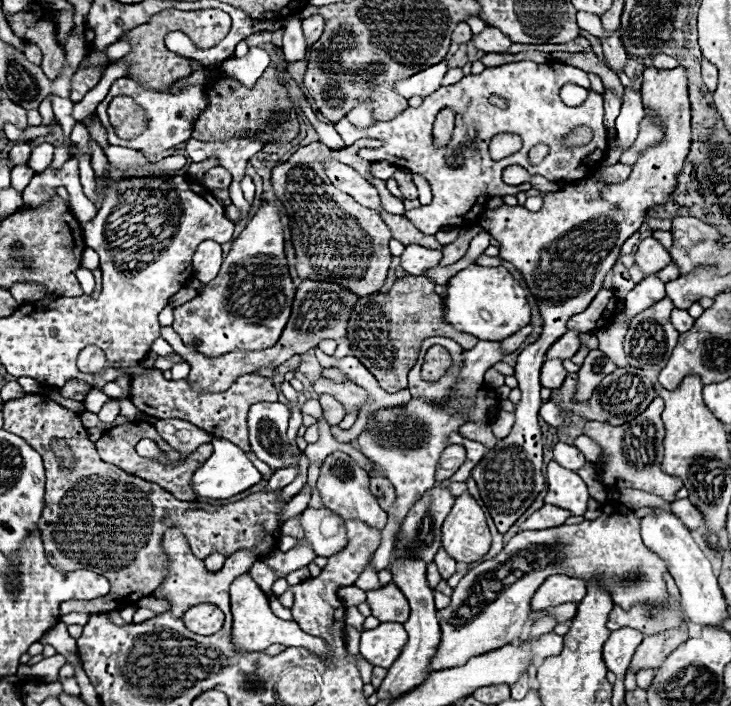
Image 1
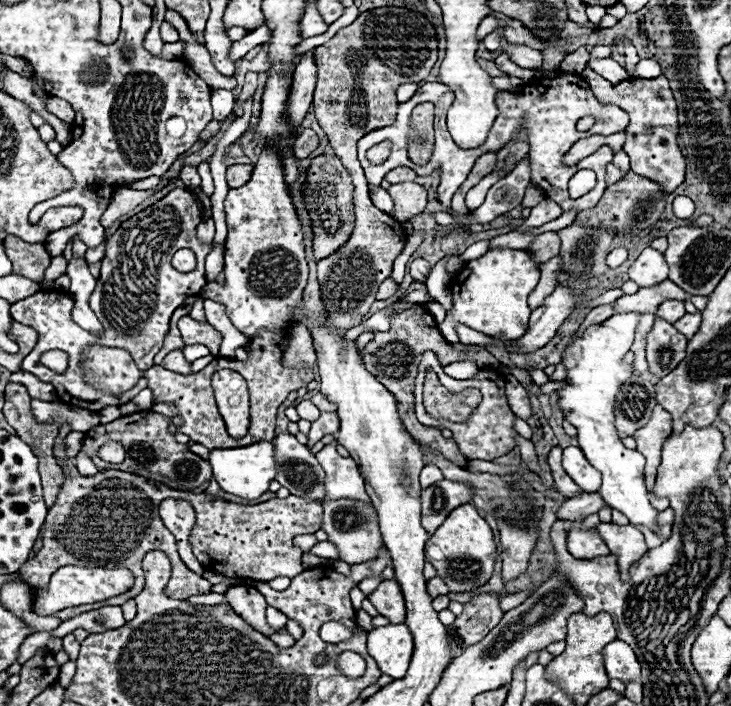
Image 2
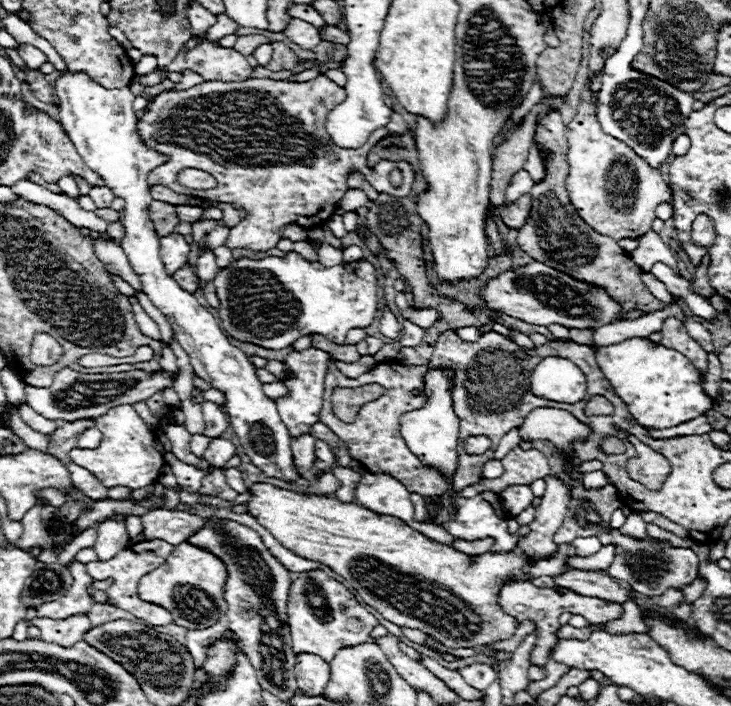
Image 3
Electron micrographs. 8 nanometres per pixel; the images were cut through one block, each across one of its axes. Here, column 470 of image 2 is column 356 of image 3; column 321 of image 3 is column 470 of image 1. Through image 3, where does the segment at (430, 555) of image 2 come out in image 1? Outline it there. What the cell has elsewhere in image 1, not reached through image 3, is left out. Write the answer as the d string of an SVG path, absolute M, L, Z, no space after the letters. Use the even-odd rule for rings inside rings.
M464 492L454 500L442 524L442 546L456 562L476 562L490 550L492 538L478 502Z

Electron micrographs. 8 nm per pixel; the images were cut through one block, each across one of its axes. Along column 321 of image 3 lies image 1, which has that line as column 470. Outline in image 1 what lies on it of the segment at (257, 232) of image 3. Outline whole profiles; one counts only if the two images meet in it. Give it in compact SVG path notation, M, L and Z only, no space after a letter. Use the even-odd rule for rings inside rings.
M516 62L498 68L486 68L478 76L464 76L460 82L450 86L440 86L434 94L424 98L420 108L406 108L396 118L388 122L376 122L368 128L354 128L346 118L334 124L336 132L342 136L344 144L350 146L358 138L378 138L382 140L380 148L362 148L360 156L372 162L388 160L392 164L404 166L410 172L422 174L434 192L434 198L428 206L420 206L406 212L406 218L424 234L436 234L444 226L466 226L476 224L476 218L482 216L482 204L488 196L516 195L532 188L530 182L511 186L504 183L502 173L506 166L520 164L531 176L542 174L544 178L552 180L568 180L572 170L596 150L606 150L606 128L604 128L604 96L598 92L588 94L582 106L566 106L560 100L560 88L566 82L574 82L590 90L588 74L580 68L566 66L566 64L536 64L536 62ZM490 94L498 94L510 100L506 110L500 110L488 102ZM442 108L454 108L456 112L456 126L452 130L450 142L442 148L434 144L432 138L432 122ZM586 124L592 128L594 138L586 146L578 146L572 150L562 148L560 140L574 130L576 126ZM522 130L522 132L514 132ZM486 132L486 134L478 134ZM496 134L518 134L522 138L522 148L500 162L494 162L488 154L488 142ZM536 144L548 144L550 152L540 166L528 162L528 152Z

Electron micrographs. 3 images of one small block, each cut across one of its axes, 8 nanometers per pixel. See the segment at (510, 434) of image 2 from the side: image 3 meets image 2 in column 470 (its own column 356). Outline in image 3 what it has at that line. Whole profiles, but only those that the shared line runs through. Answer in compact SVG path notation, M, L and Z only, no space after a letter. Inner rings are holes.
M330 358L330 368L326 374L324 404L320 410L320 422L326 424L346 444L348 454L352 454L352 458L362 462L370 472L386 472L386 474L394 476L396 480L400 480L410 492L418 492L422 496L434 496L434 494L444 494L448 490L448 482L436 470L424 468L420 464L420 460L408 450L408 446L398 430L398 420L396 420L400 414L420 408L424 404L424 396L414 396L414 390L424 388L426 370L428 370L428 366L402 366L398 362L382 362L382 364L376 364L370 372L362 374L360 378L346 378L344 374L340 374L336 370L334 358ZM364 384L380 384L380 386L384 386L384 394L380 396L380 402L362 406L358 416L354 418L354 422L344 424L332 412L332 400L330 400L332 390L336 386L356 388L356 386L364 386Z

